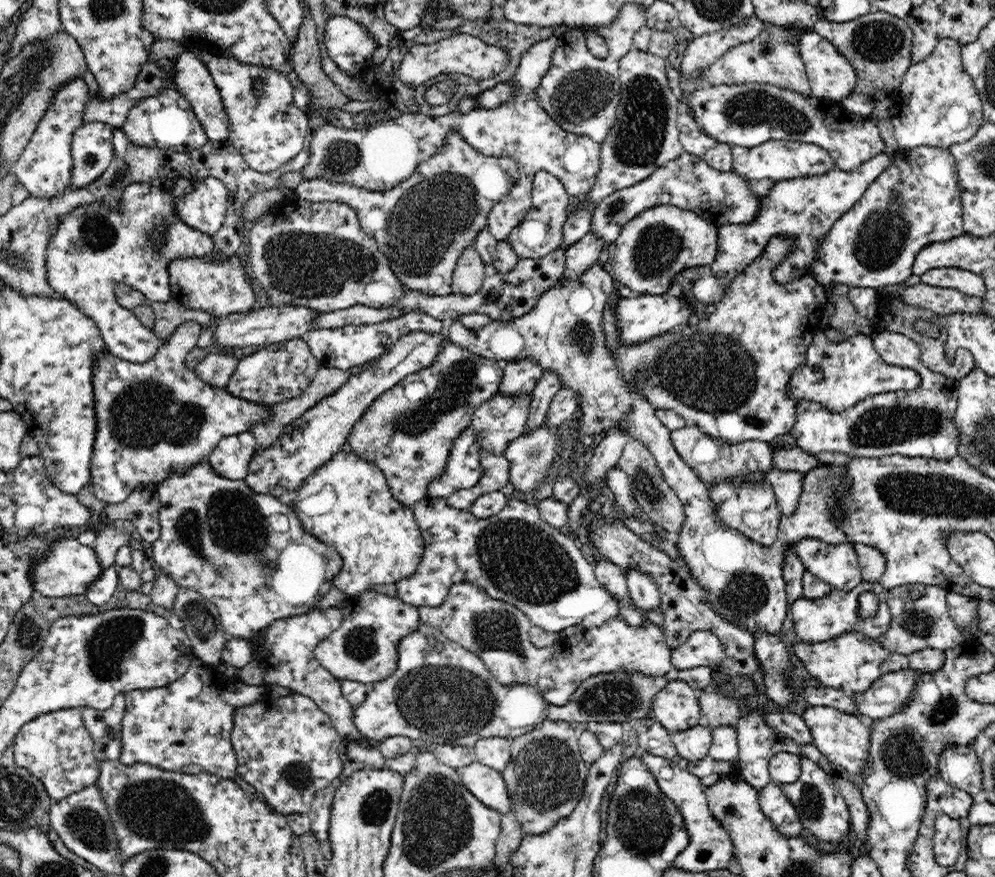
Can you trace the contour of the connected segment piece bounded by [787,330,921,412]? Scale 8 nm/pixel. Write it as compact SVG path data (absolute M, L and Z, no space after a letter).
M820 330L805 352L804 366L800 366L788 381L787 392L795 400L796 406L800 400L811 400L832 412L842 412L868 396L898 390L910 391L920 383L920 375L915 370L884 362L874 348L871 335L865 330L840 343L829 341Z

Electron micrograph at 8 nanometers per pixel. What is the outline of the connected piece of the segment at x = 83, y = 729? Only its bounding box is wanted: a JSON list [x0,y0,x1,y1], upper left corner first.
[12,708,99,802]

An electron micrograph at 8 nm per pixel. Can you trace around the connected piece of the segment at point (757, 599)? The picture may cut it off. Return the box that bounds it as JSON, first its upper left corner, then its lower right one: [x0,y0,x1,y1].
[448,262,848,635]

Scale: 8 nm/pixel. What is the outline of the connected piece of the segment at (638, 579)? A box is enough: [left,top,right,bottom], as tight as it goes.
[625,567,662,611]

